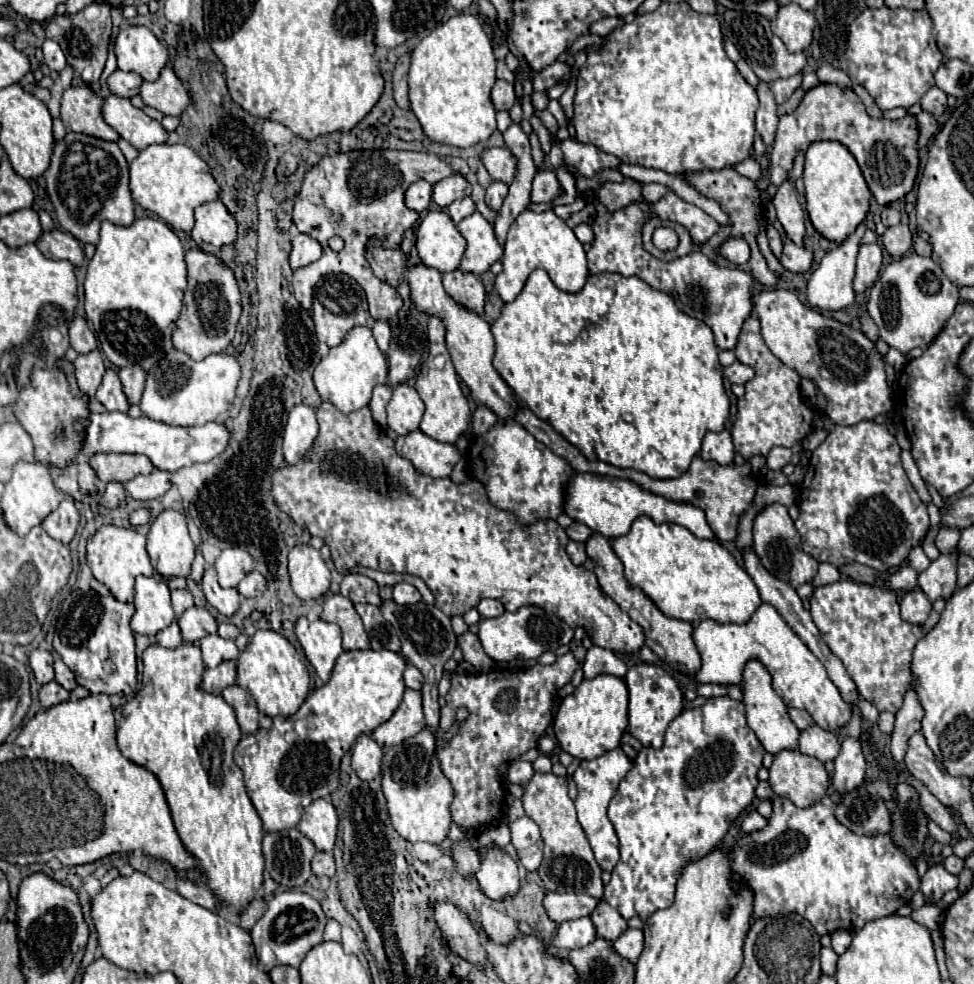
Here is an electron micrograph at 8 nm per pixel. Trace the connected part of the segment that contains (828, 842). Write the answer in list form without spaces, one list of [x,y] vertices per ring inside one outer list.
[[[774,796],[772,798],[772,806],[774,806],[774,812],[772,812],[772,818],[768,820],[768,826],[760,832],[754,832],[754,834],[748,834],[744,838],[738,840],[738,844],[732,848],[732,872],[734,872],[734,884],[736,880],[746,880],[746,884],[752,888],[754,892],[754,920],[756,918],[762,918],[762,916],[778,916],[778,914],[786,914],[786,912],[798,912],[800,916],[804,916],[812,926],[814,930],[822,936],[822,934],[832,934],[836,930],[848,930],[848,932],[858,932],[862,930],[870,920],[876,920],[876,918],[882,918],[882,916],[890,916],[894,914],[902,904],[910,904],[914,892],[920,890],[920,876],[918,876],[918,870],[916,870],[916,860],[910,860],[906,850],[902,846],[898,846],[894,840],[892,840],[892,834],[880,834],[880,836],[858,836],[854,832],[850,832],[848,828],[842,828],[842,824],[838,824],[838,820],[834,820],[834,800],[830,796],[822,798],[818,804],[810,806],[810,808],[796,808],[790,800],[786,798],[778,798]]]

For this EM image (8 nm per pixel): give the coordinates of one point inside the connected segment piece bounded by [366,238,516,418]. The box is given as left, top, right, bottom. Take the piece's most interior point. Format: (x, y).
(468, 337)

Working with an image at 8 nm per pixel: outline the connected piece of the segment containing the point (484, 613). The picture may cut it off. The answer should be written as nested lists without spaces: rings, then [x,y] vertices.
[[[482,600],[478,604],[478,612],[482,618],[496,618],[504,614],[504,606],[498,600]]]

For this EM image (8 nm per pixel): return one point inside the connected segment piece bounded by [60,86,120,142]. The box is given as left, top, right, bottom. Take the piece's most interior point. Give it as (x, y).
(80, 111)

